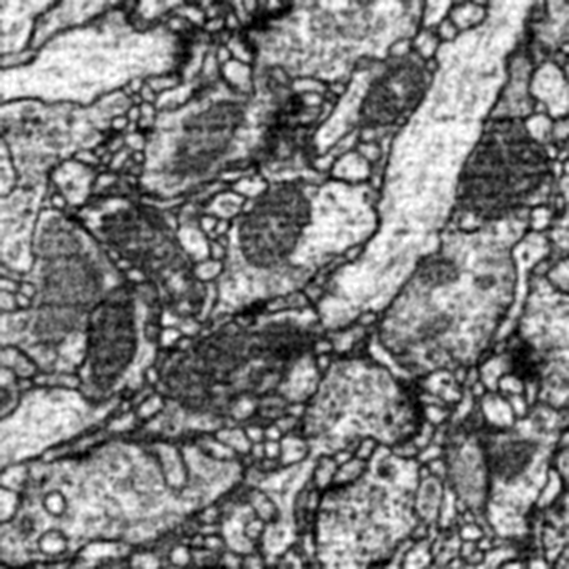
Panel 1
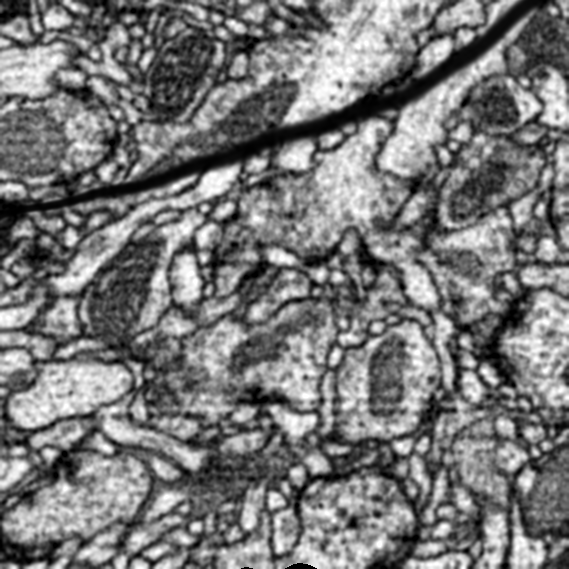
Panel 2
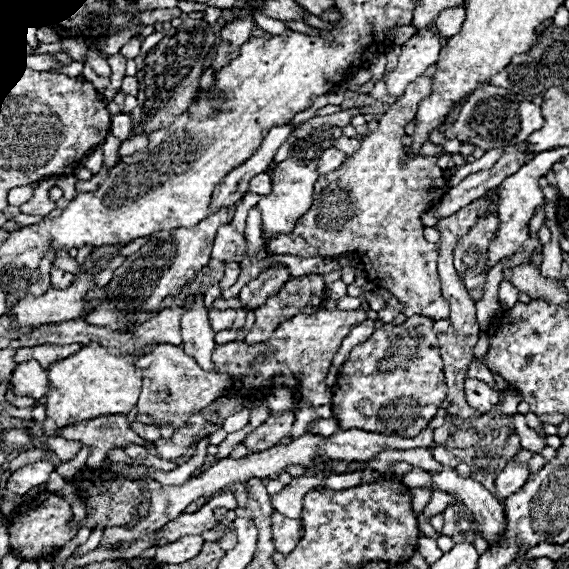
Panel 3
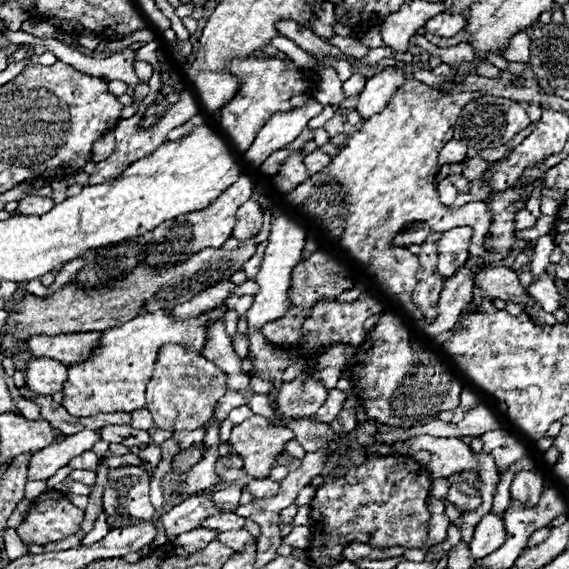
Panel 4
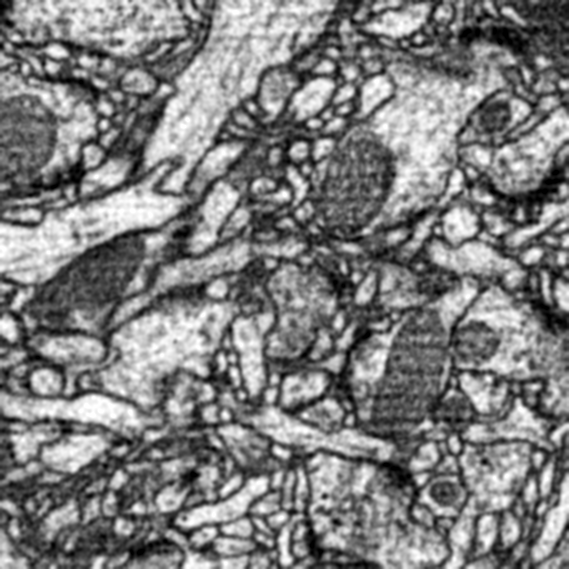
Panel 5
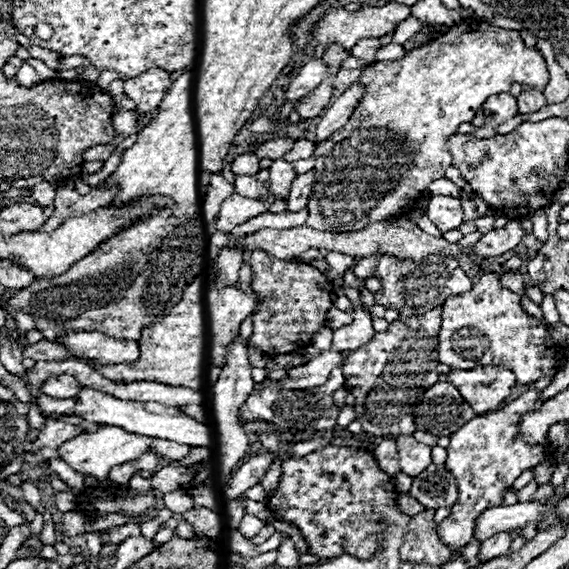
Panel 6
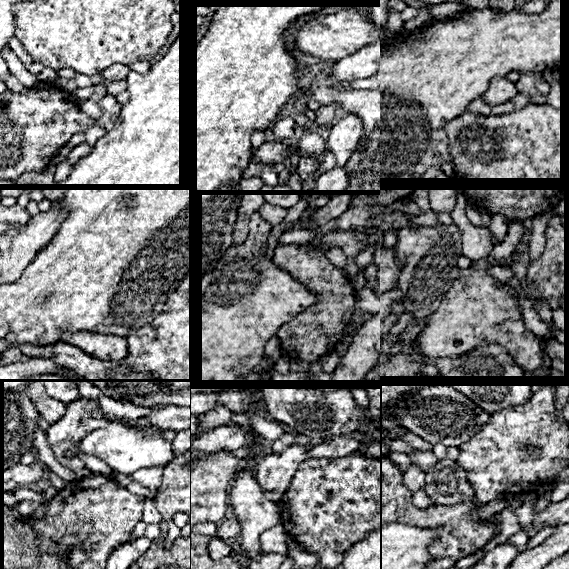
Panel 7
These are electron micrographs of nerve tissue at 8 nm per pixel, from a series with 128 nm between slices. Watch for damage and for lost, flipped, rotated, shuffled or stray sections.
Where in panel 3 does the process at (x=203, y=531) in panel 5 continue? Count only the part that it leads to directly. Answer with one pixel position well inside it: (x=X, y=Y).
(x=185, y=549)

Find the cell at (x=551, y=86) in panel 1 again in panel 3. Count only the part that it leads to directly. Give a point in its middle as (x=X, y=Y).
(x=563, y=120)

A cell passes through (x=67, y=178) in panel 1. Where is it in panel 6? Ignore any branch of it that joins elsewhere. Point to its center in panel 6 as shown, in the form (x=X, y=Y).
(x=25, y=217)

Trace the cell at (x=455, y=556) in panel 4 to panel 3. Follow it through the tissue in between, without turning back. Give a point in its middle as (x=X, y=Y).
(x=428, y=548)

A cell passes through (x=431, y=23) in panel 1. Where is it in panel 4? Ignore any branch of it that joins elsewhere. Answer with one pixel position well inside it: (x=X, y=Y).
(x=374, y=100)

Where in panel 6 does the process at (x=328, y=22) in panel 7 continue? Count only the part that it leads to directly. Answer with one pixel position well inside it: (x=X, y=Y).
(x=339, y=27)

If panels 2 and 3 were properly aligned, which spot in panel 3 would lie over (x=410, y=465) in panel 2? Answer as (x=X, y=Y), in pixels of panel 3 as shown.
(x=413, y=471)

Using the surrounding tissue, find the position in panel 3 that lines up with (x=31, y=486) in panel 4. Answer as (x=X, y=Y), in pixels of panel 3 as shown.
(x=27, y=490)

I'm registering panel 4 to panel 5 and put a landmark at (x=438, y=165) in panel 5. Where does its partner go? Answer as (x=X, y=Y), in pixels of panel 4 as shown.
(x=423, y=178)

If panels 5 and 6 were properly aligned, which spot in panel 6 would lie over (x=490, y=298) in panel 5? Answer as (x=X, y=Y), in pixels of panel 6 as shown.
(x=484, y=298)

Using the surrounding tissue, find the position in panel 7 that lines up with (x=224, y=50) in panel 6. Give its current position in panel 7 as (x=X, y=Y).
(x=251, y=55)

